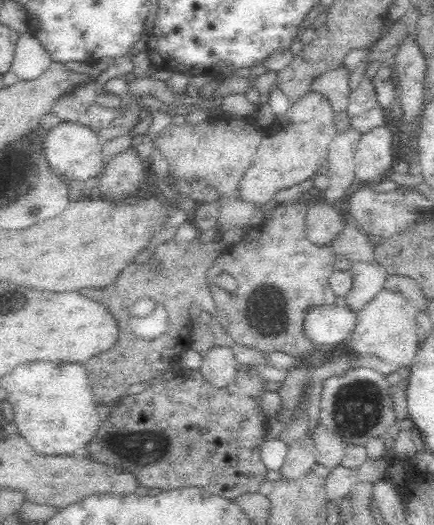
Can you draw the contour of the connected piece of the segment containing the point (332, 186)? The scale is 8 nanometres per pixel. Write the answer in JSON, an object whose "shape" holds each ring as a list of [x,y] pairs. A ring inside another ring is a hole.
{"shape":[[[351,126],[339,131],[331,143],[328,154],[328,186],[323,191],[325,200],[337,204],[346,200],[358,188],[354,179],[354,154],[363,132]]]}

